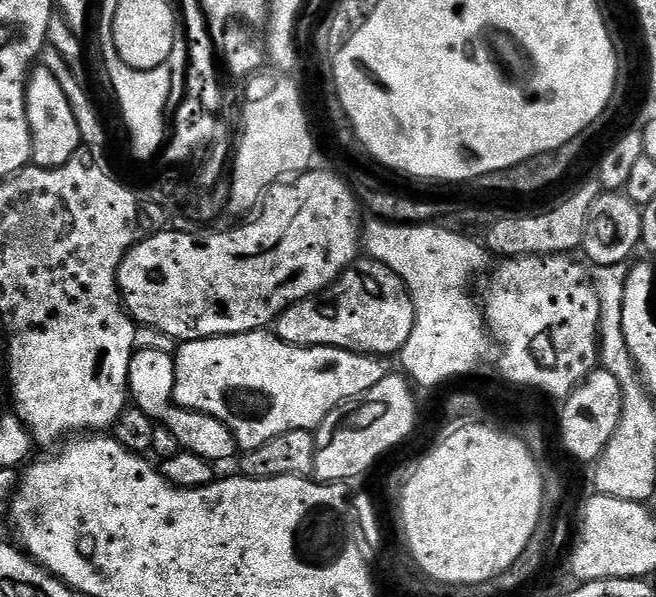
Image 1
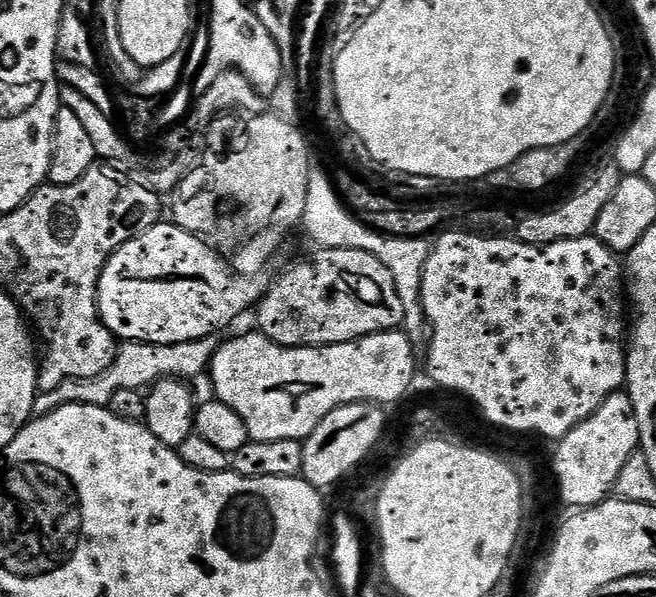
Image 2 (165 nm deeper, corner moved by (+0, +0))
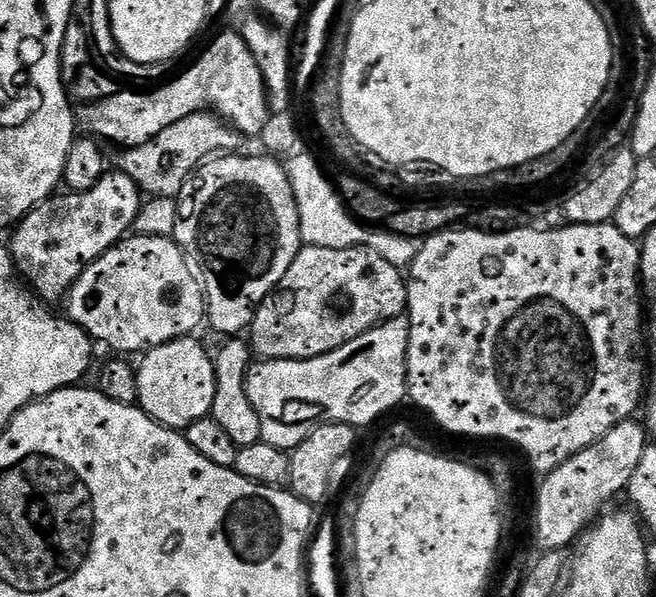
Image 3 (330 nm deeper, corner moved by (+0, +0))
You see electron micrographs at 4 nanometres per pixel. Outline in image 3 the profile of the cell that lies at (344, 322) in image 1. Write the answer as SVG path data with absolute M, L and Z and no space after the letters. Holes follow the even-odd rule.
M301 247L290 270L256 309L250 337L260 360L308 360L346 346L370 329L405 315L408 285L401 269L369 248Z

